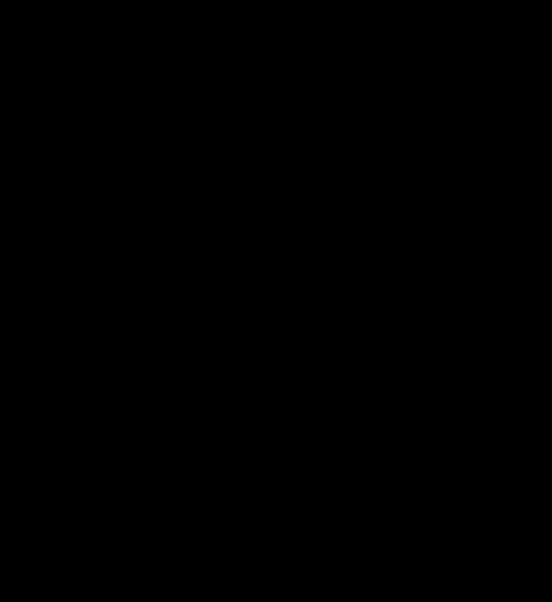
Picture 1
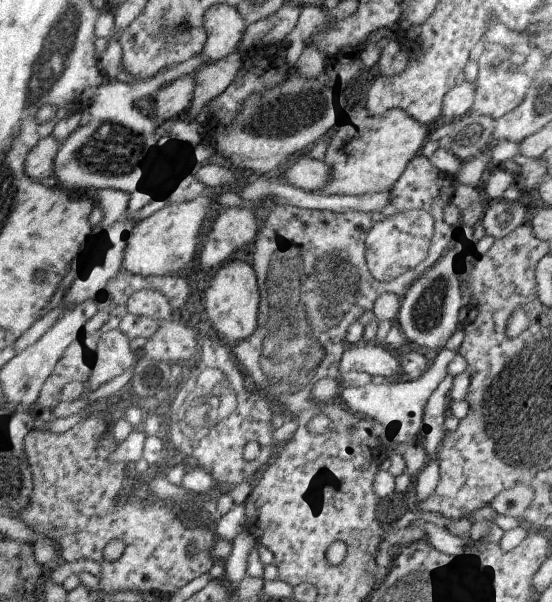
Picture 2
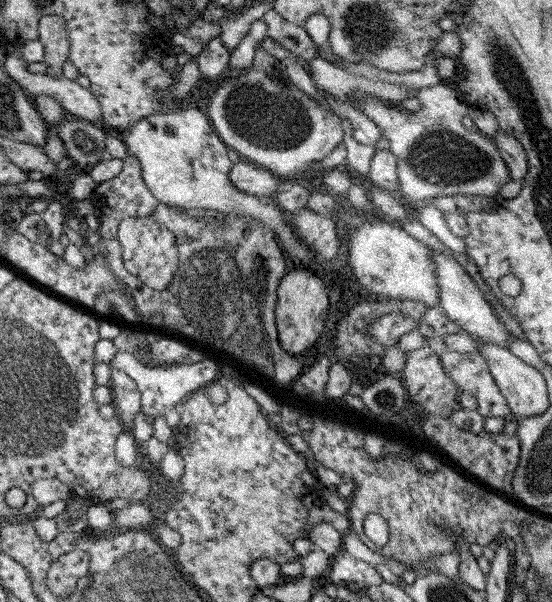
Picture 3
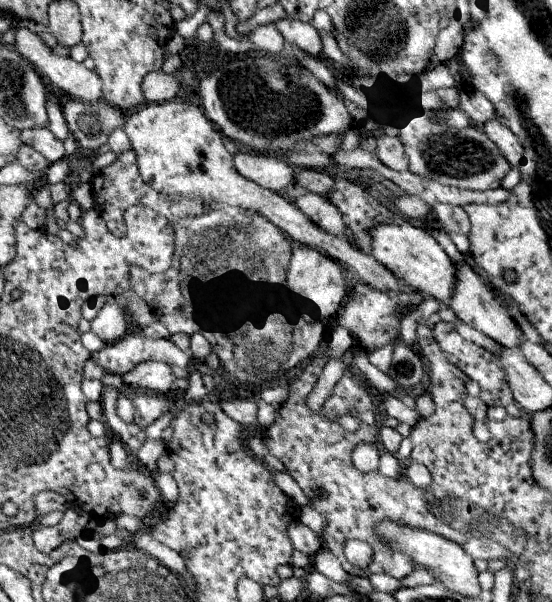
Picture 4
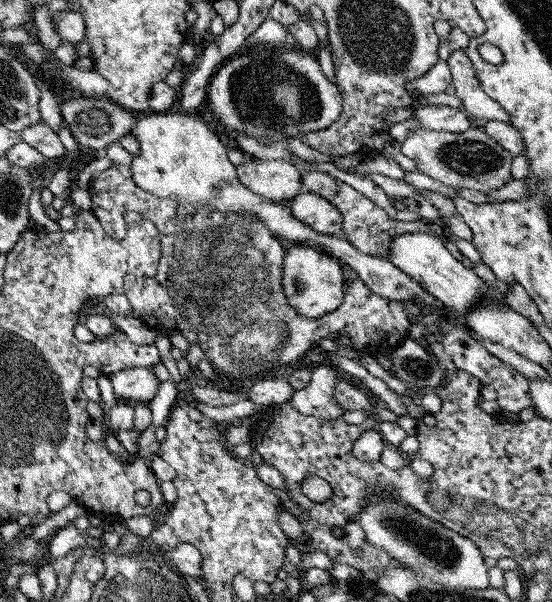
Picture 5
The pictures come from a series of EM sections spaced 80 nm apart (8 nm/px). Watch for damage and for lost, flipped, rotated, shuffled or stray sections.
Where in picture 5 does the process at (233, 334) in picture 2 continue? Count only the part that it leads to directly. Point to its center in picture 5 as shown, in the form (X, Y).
(312, 282)

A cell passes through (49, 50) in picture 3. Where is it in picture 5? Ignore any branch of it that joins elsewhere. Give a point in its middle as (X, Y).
(68, 24)

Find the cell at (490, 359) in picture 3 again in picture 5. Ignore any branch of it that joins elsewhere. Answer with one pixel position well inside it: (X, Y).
(546, 400)

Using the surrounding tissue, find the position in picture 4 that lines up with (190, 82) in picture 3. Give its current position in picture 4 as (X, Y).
(184, 73)

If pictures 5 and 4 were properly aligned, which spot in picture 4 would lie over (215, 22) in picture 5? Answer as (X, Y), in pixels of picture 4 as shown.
(201, 18)

